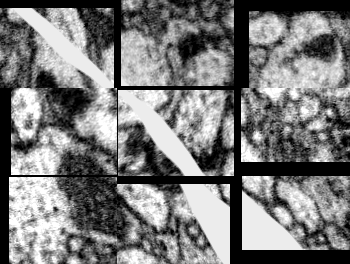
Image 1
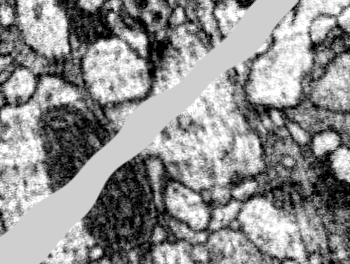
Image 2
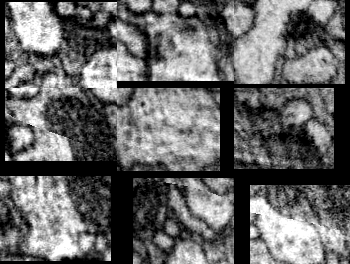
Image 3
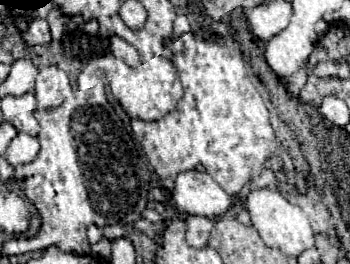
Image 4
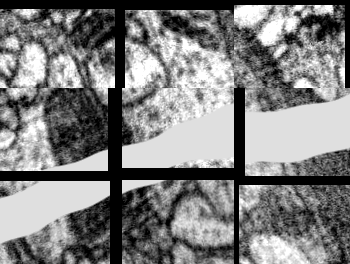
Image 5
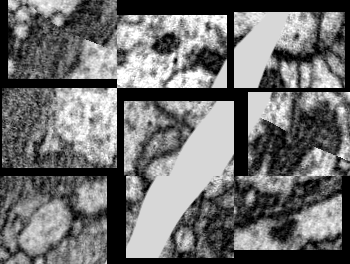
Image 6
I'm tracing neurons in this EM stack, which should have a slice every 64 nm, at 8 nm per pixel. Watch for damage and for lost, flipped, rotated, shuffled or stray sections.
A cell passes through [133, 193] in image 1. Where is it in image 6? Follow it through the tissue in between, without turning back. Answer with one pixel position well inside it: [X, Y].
[92, 198]

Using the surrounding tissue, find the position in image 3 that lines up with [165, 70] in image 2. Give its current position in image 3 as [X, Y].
[162, 71]

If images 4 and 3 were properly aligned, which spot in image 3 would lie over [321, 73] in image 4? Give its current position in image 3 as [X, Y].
[294, 72]

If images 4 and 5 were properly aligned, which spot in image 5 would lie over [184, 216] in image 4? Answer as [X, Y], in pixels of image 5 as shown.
[175, 242]

